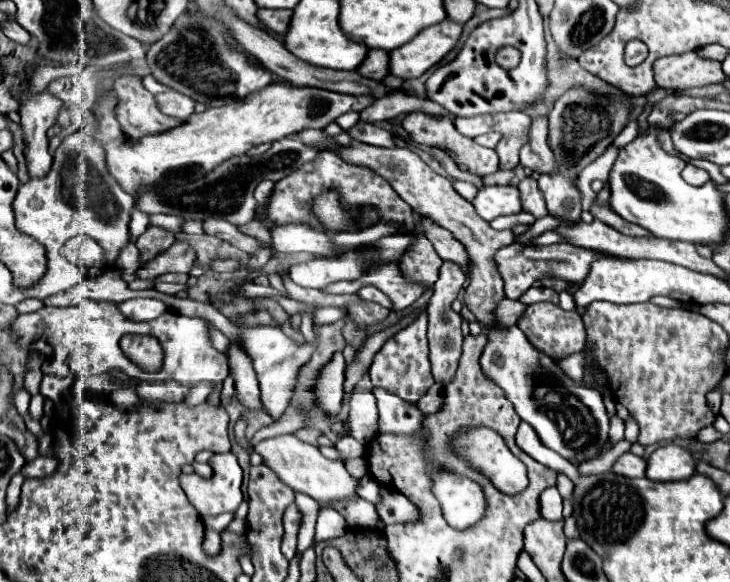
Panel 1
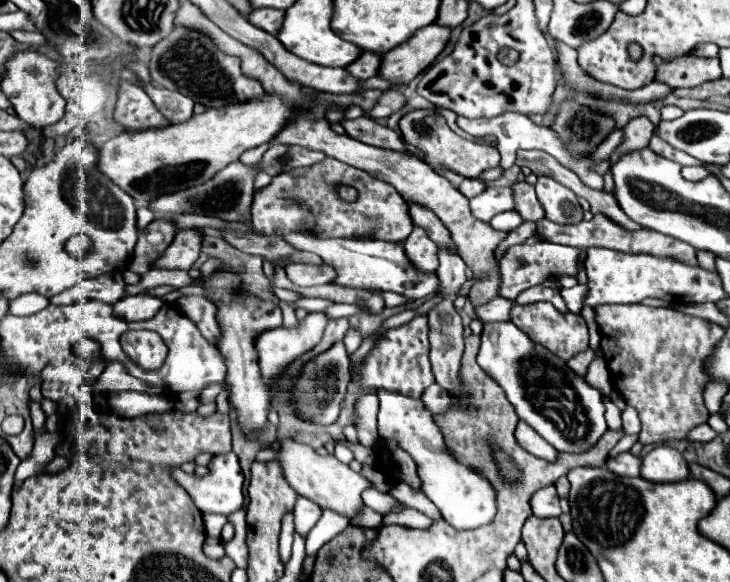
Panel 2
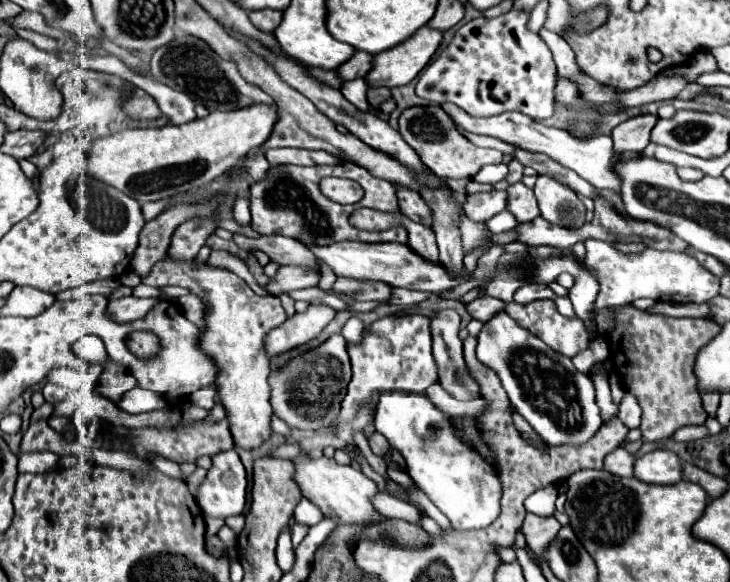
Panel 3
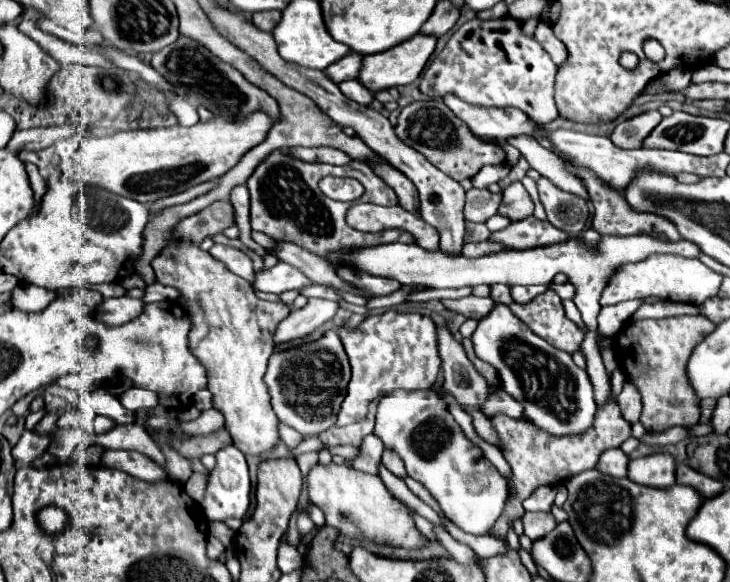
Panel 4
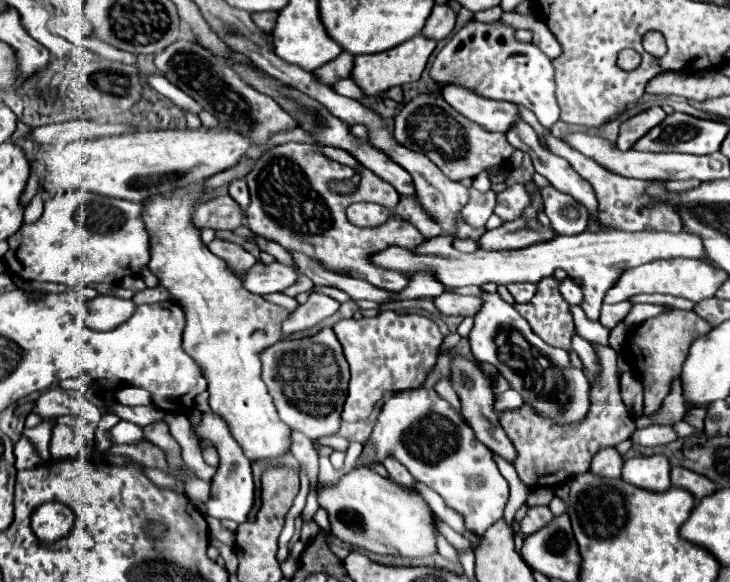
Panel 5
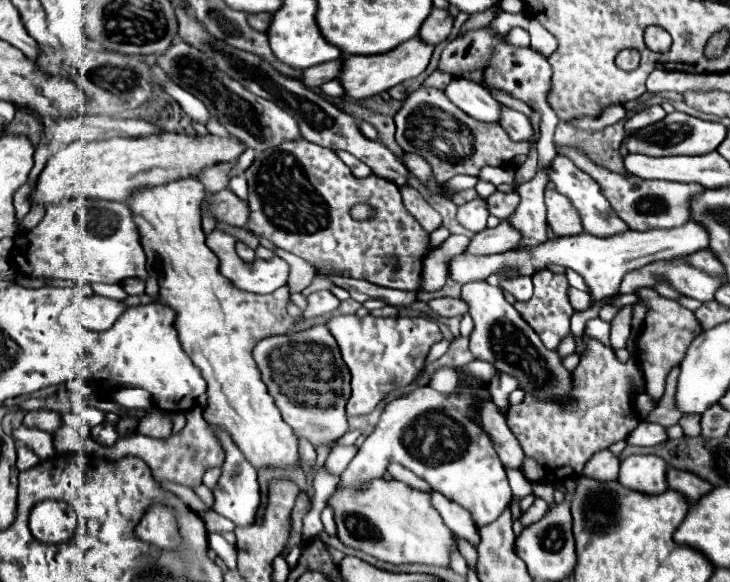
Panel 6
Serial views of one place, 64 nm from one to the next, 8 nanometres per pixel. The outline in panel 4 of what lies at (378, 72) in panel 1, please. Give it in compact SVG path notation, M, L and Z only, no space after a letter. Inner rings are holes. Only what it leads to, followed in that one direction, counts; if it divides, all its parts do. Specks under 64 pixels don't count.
M350 52L344 56L344 60L338 60L338 64L332 64L332 68L326 68L326 74L332 82L340 84L350 78L358 78L358 72L362 68L362 54Z

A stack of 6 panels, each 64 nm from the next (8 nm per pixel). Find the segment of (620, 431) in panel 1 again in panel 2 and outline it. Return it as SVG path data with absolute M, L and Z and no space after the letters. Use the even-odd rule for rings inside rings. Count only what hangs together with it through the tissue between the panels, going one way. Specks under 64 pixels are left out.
M604 398L604 404L606 404L606 420L608 420L608 428L612 430L620 430L622 428L622 418L620 418L620 410L614 406L612 400Z

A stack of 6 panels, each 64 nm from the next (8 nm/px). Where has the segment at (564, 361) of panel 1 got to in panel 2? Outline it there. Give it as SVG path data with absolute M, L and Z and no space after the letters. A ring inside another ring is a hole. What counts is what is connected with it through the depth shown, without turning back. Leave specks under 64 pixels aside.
M588 348L588 350L584 350L584 352L576 354L576 356L572 356L572 358L566 362L566 366L568 366L576 376L586 376L588 366L590 366L590 362L594 360L594 356L602 356L600 350L594 352L592 348Z

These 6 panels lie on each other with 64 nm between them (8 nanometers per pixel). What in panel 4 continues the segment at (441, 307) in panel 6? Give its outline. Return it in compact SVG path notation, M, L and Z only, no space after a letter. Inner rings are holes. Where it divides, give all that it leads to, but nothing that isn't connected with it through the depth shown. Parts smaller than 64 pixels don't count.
M466 296L460 300L442 300L442 302L448 310L460 312L466 318L474 318L474 320L482 320L494 308L492 298L476 298L476 296Z

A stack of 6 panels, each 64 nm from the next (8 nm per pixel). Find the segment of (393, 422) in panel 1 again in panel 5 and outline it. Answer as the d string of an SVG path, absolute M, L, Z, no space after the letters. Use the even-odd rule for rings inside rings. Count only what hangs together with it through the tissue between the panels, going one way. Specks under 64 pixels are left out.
M432 388L398 392L388 398L378 414L370 438L372 444L356 462L358 468L368 458L382 462L386 456L394 456L418 482L438 492L448 508L462 514L464 526L472 534L482 536L494 522L502 518L508 502L508 482L498 472L490 448L474 438L474 432L468 428L468 424L462 422L452 406Z

